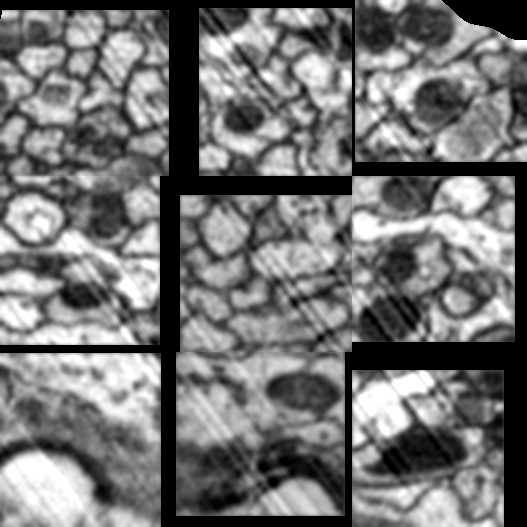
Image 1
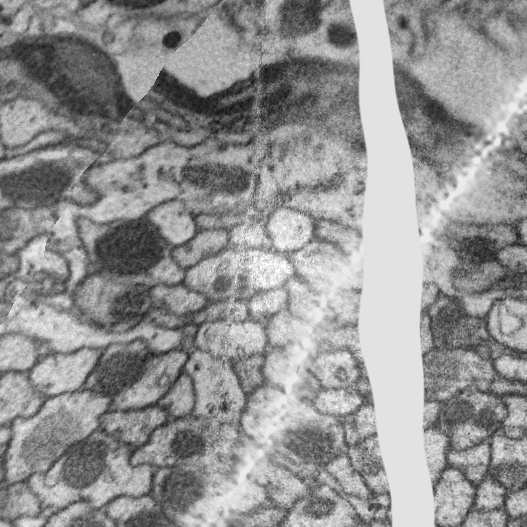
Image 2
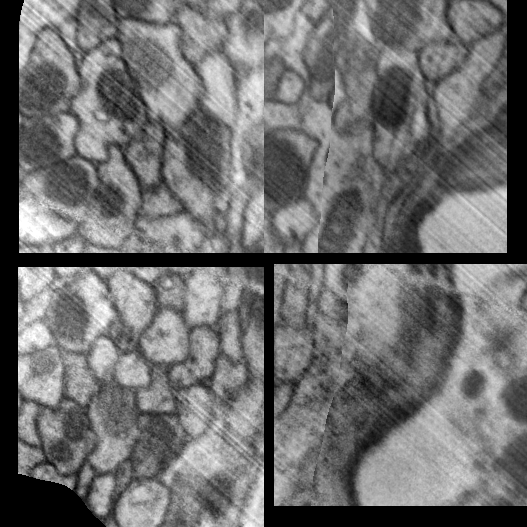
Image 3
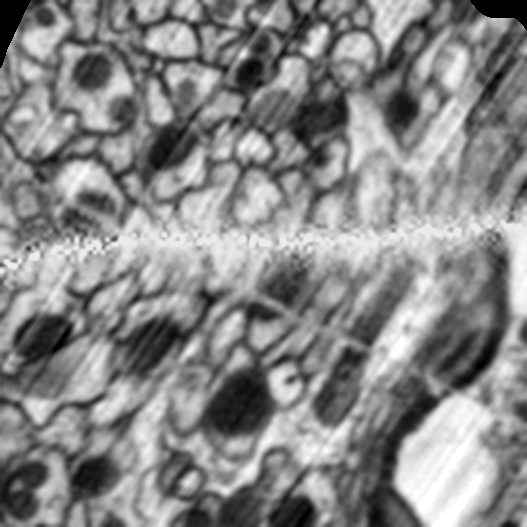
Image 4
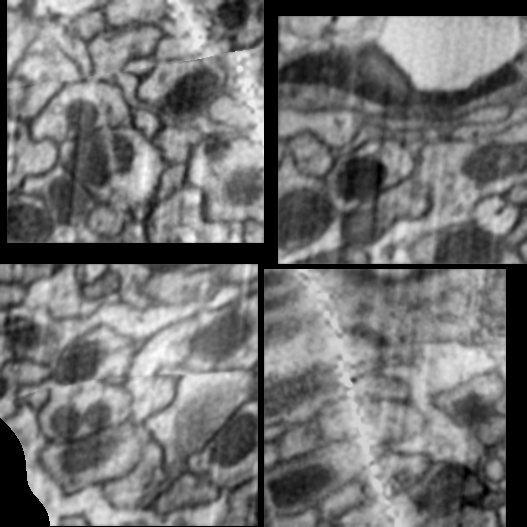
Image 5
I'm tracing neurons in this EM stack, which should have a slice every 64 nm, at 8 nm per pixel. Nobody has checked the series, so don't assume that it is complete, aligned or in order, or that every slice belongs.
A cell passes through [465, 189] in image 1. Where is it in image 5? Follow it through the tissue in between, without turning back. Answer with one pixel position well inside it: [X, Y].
[173, 345]

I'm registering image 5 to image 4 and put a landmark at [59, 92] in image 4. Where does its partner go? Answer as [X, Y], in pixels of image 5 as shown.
[218, 215]

